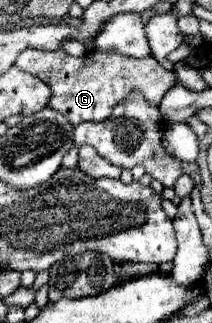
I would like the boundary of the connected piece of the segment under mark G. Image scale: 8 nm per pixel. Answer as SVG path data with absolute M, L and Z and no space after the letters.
M26 49L18 55L16 67L22 71L28 71L42 79L50 91L52 97L48 101L48 107L62 113L72 127L84 121L104 121L112 115L114 105L128 95L128 91L140 89L144 91L146 99L150 103L160 103L168 87L174 85L174 73L162 67L154 57L134 59L124 55L112 55L102 51L90 51L82 57L72 57L66 51L40 51L40 49Z

